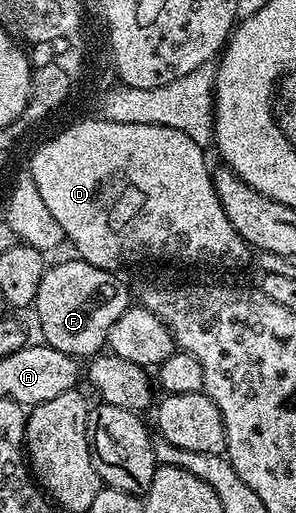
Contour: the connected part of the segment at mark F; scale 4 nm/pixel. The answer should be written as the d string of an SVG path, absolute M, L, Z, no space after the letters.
M72 256L69 262L60 262L57 266L49 265L44 271L38 284L34 311L40 321L40 334L47 345L58 352L71 355L74 350L85 350L88 356L95 355L107 343L109 334L113 331L116 321L130 308L130 290L127 285L116 279L117 275L111 270L103 270L94 264Z

